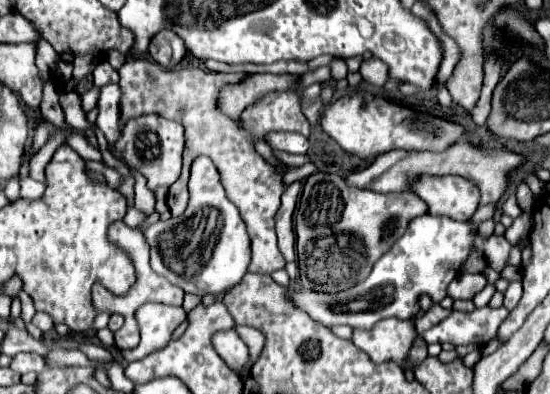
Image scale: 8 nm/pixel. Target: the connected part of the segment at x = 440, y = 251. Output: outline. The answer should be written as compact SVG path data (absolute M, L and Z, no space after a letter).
M424 214L410 222L406 234L392 246L390 252L386 252L374 264L370 276L358 286L352 286L350 290L338 294L320 294L290 288L288 296L294 304L306 310L310 318L328 328L346 324L354 330L372 330L376 322L390 316L400 320L412 320L420 314L420 296L426 294L432 298L432 302L440 302L442 298L446 298L448 284L458 276L472 248L482 254L488 266L502 272L508 264L512 244L506 240L506 236L492 234L484 238L478 226L474 226L472 222L456 222L446 216Z

